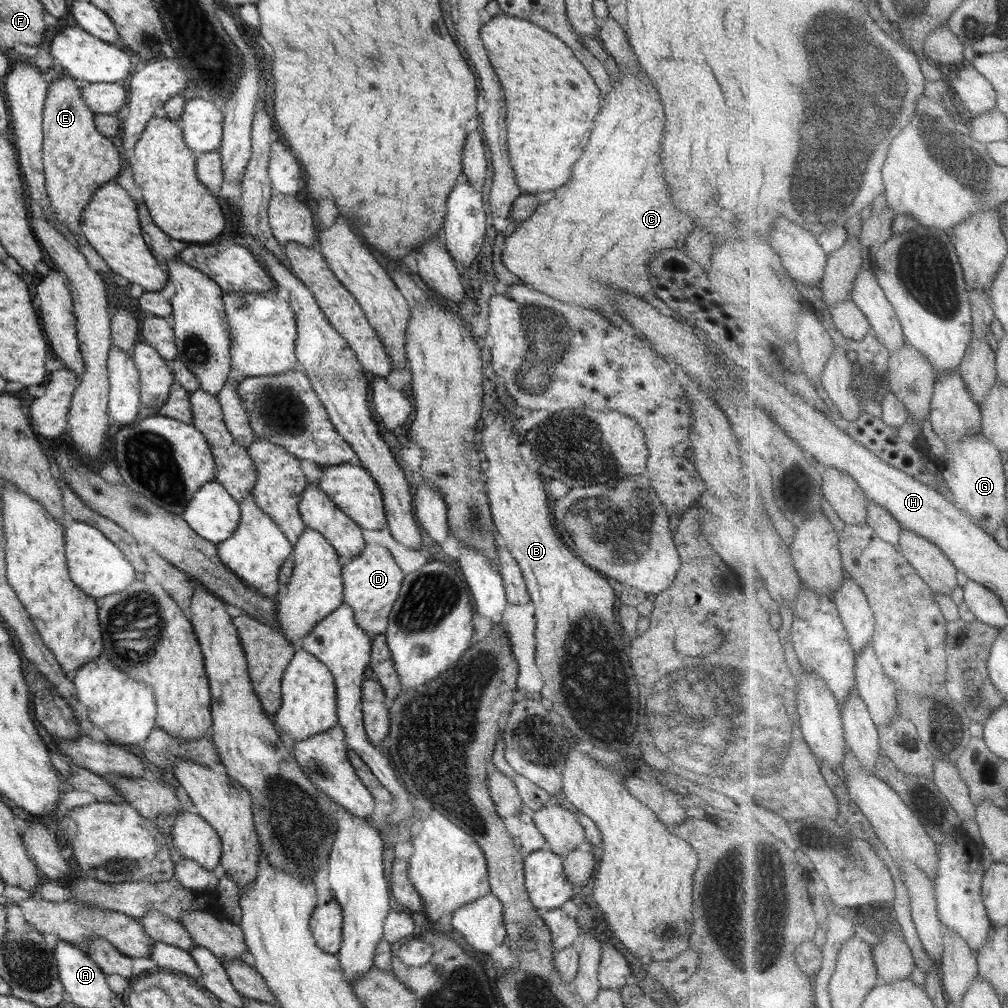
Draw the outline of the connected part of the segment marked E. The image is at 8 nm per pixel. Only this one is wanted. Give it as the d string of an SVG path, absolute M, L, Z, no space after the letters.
M63 73L56 78L48 87L48 94L43 110L43 140L42 140L42 163L44 163L44 177L46 177L46 194L50 207L54 209L56 219L67 227L71 232L74 245L83 246L84 236L81 234L81 219L84 208L90 203L94 193L106 183L117 179L122 170L122 158L120 151L110 139L104 136L96 128L94 123L95 112L86 105L82 99L82 89L74 83L76 79Z

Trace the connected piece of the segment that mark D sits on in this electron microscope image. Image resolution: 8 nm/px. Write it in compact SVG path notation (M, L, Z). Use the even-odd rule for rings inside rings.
M365 543L364 549L358 553L358 556L343 561L344 603L354 609L356 623L366 631L370 639L387 631L389 614L400 594L404 578L404 572L394 561L390 551L377 544Z

